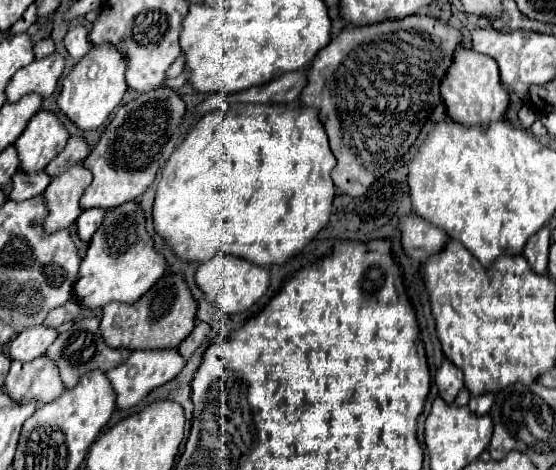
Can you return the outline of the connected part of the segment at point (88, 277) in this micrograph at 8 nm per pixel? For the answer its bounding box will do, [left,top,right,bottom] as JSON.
[75,203,167,309]

